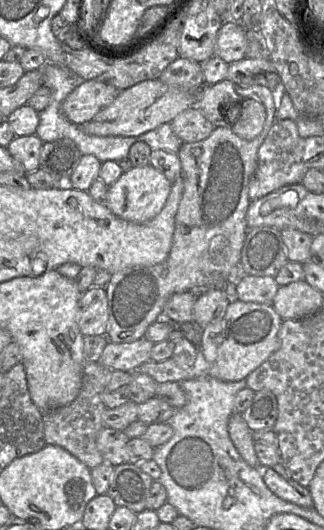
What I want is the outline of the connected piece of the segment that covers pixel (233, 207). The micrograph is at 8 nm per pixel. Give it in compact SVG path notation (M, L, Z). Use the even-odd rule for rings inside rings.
M235 84L235 90L243 98L253 98L263 104L266 114L263 129L254 139L245 140L236 135L231 128L217 126L204 140L182 143L178 157L181 162L184 189L175 217L172 247L167 259L161 263L126 268L111 276L105 290L109 313L106 337L112 343L131 343L143 338L148 327L162 318L163 308L172 295L203 287L209 284L208 277L212 275L223 275L228 280L235 280L240 274L239 262L248 230L246 214L251 203L248 195L249 182L256 170L259 148L275 122L279 96L278 92L263 85Z

